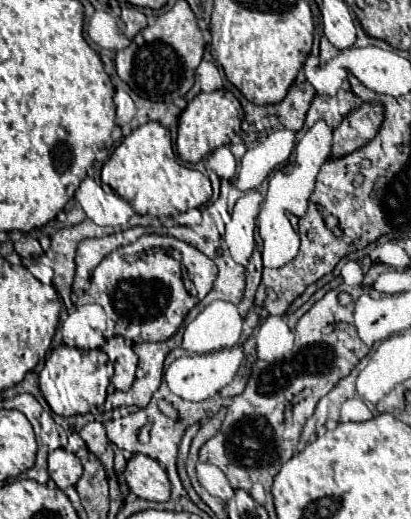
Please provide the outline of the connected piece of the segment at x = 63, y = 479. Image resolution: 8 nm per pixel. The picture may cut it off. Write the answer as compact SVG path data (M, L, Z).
M57 448L48 455L47 469L51 480L61 490L65 490L69 486L75 486L77 480L81 478L81 474L83 474L81 460L73 452L67 452L63 448Z

